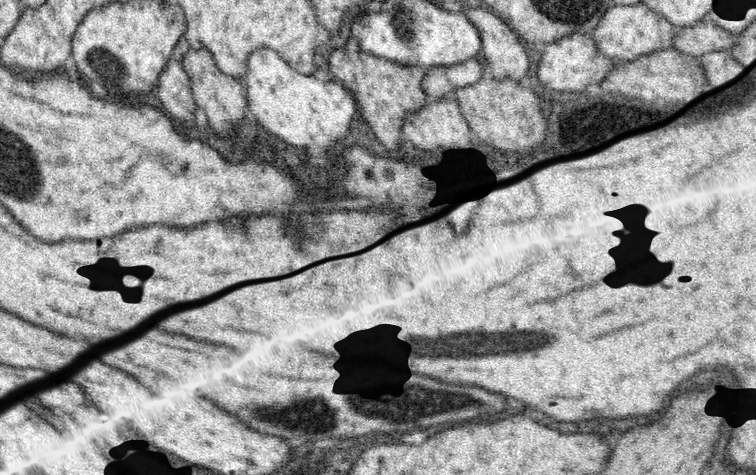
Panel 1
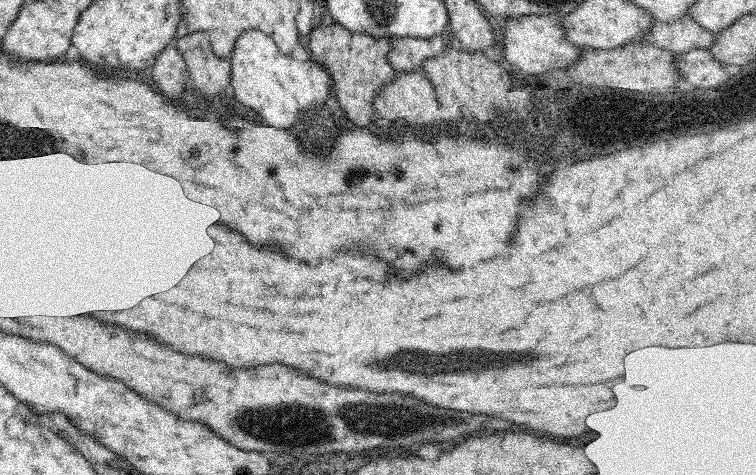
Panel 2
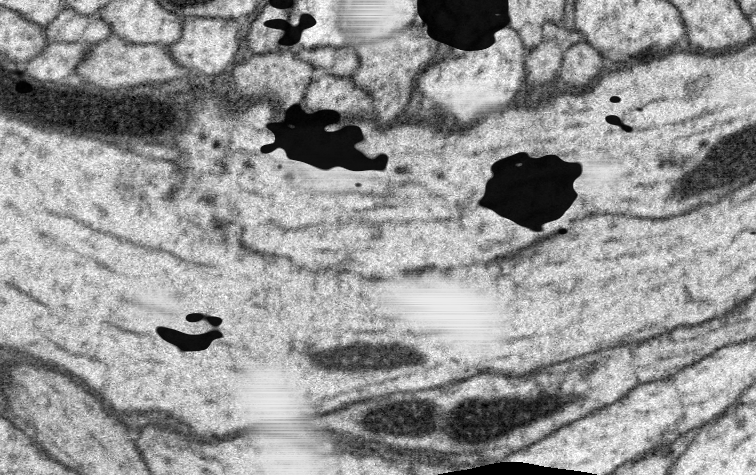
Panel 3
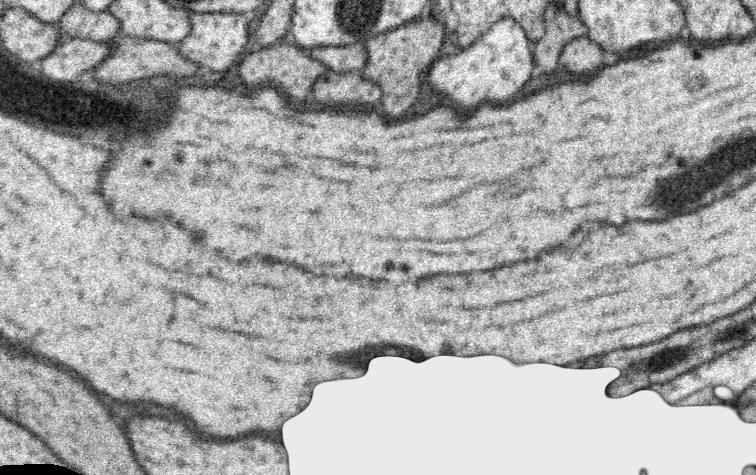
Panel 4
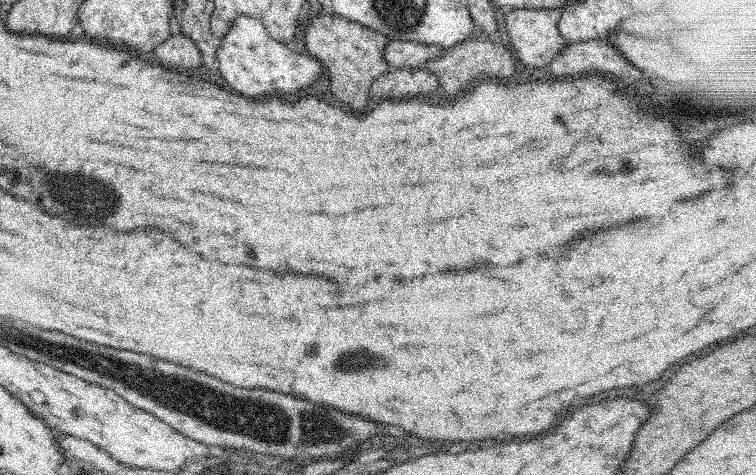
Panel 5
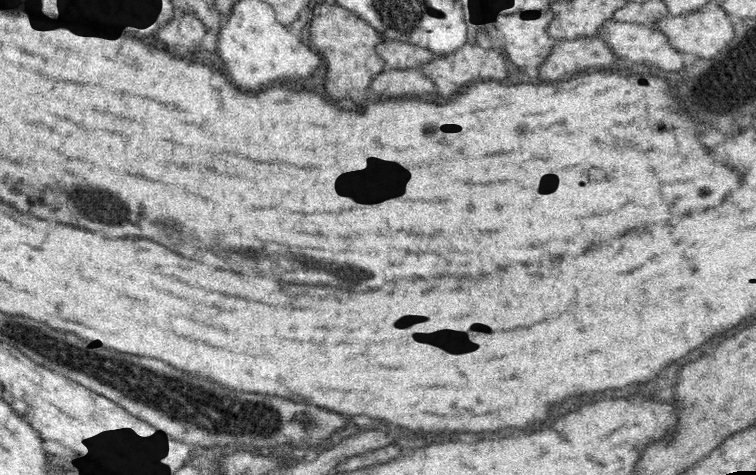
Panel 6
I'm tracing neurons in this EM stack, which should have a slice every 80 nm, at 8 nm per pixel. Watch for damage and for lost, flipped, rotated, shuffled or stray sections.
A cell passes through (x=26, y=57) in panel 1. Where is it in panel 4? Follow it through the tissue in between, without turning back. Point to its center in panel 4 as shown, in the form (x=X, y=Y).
(x=714, y=15)

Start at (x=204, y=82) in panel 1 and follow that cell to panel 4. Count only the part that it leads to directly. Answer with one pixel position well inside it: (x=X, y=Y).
(x=559, y=29)

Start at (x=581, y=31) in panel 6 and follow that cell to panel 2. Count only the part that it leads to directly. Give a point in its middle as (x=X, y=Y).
(x=604, y=22)

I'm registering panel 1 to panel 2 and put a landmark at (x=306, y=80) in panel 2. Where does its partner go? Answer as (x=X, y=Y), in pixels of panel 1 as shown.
(x=320, y=93)

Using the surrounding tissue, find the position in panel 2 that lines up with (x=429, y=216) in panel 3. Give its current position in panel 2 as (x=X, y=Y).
(x=334, y=223)

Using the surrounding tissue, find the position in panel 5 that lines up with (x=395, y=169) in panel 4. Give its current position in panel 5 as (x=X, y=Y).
(x=359, y=164)

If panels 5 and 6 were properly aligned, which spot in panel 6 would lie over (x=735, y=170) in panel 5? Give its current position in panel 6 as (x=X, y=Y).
(x=718, y=179)

